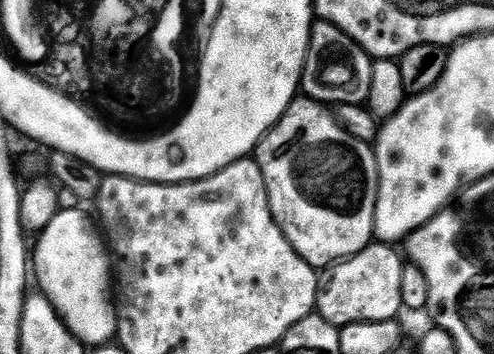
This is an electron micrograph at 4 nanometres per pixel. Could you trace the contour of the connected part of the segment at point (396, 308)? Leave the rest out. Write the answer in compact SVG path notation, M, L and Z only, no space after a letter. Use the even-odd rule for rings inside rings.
M372 243L355 257L340 261L329 270L330 278L321 282L317 316L339 327L365 321L392 321L403 312L400 299L400 275L404 257L393 244Z

